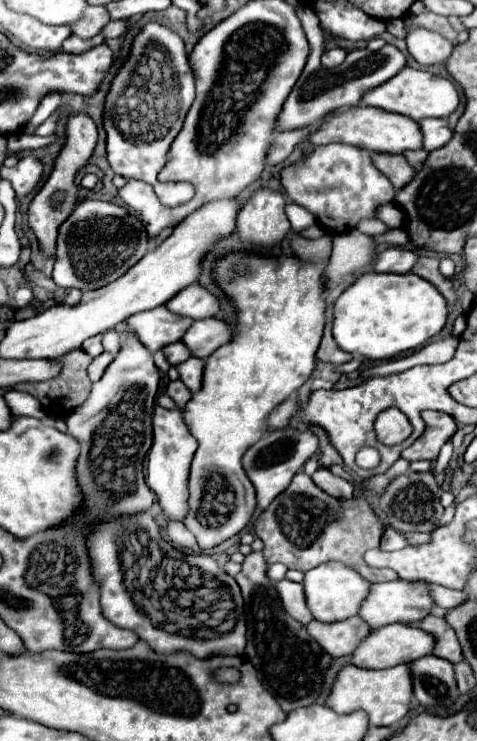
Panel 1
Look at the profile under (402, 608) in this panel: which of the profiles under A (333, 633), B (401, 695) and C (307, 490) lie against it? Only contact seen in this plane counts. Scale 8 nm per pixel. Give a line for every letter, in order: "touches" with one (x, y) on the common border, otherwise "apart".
A: touches (366, 621)
B: apart
C: touches (385, 581)

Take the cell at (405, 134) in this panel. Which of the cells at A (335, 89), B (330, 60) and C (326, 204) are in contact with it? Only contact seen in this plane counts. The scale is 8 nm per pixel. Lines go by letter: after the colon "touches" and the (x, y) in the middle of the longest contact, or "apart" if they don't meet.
A: touches (340, 108)
B: apart
C: touches (346, 144)

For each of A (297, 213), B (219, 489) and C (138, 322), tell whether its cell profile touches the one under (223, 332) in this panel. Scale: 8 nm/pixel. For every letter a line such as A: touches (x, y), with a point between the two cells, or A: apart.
A: apart
B: touches (226, 342)
C: touches (187, 329)

